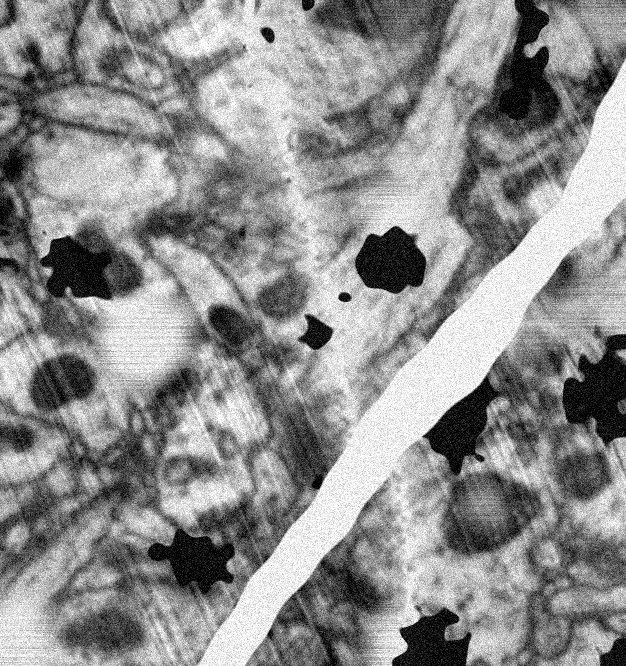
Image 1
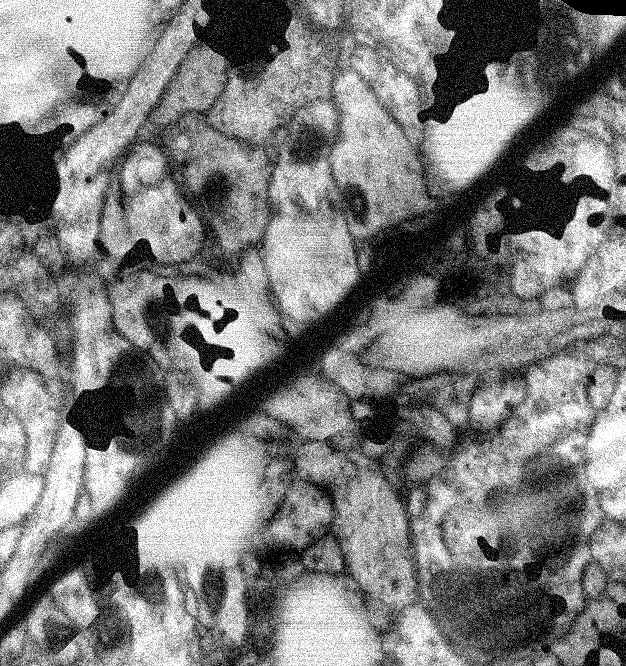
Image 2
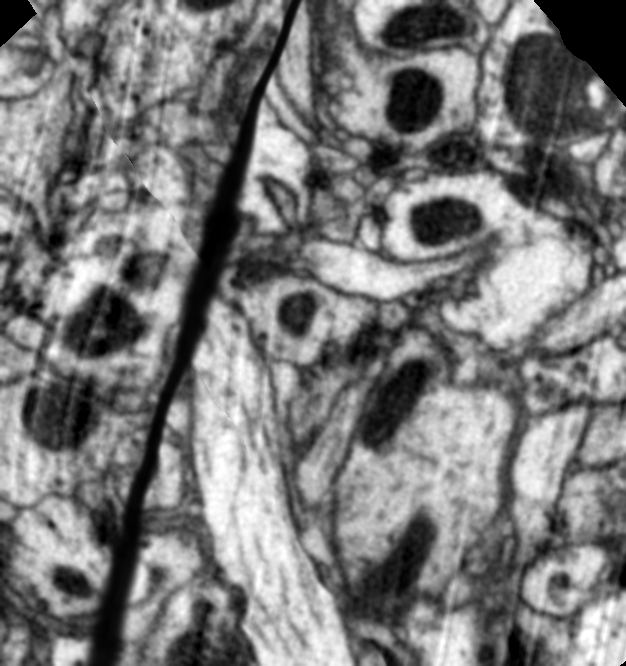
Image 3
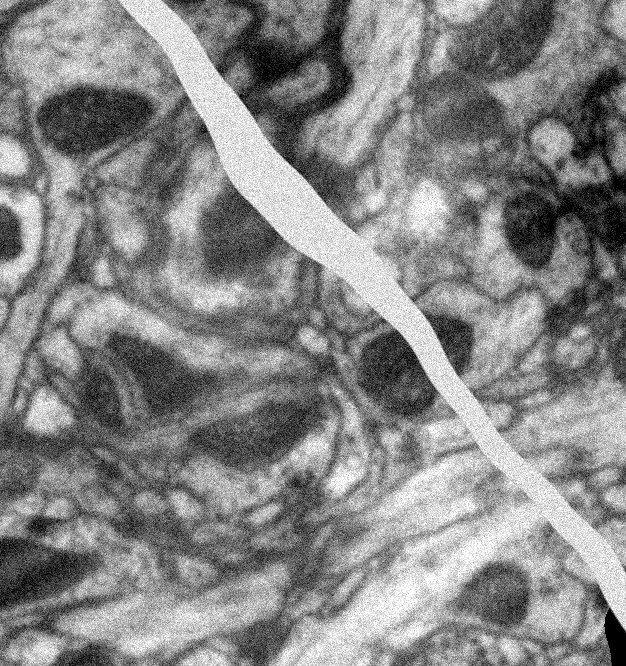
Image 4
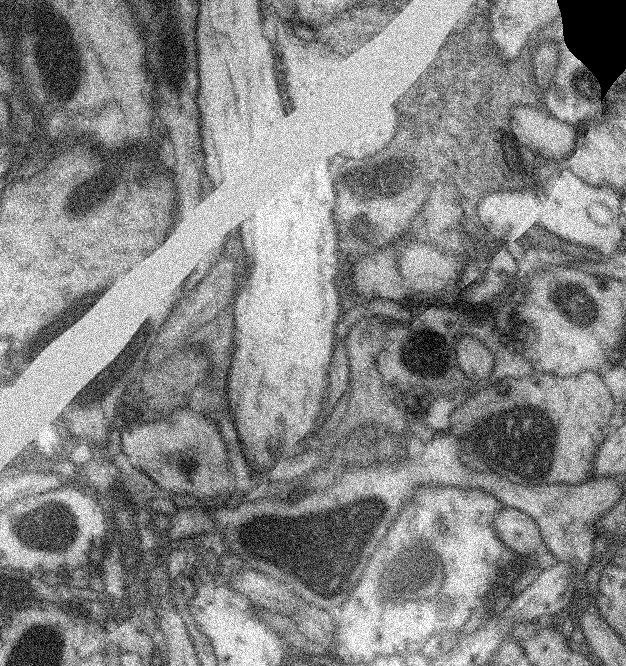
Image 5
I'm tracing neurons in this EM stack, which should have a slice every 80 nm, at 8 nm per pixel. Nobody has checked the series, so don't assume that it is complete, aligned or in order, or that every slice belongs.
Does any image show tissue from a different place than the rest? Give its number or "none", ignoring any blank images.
2

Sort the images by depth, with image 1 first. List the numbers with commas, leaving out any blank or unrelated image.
1, 3, 5, 4

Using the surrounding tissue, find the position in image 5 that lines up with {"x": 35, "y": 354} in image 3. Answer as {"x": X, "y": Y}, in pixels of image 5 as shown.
{"x": 526, "y": 506}

